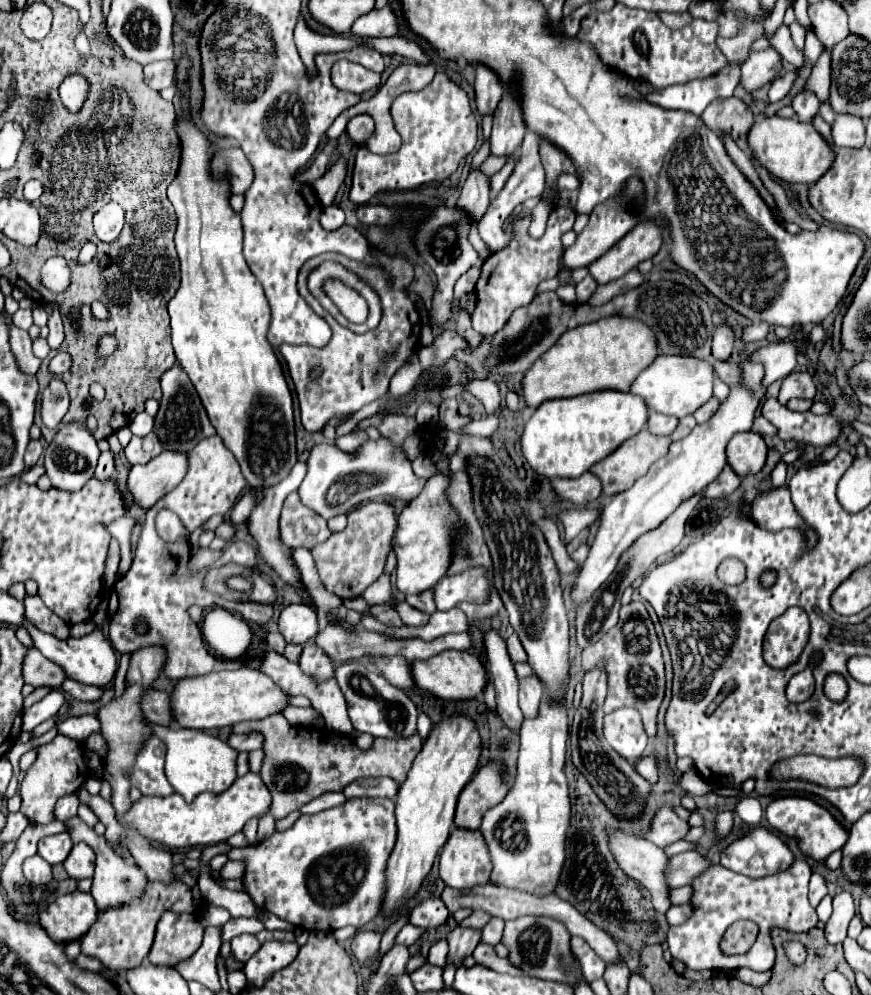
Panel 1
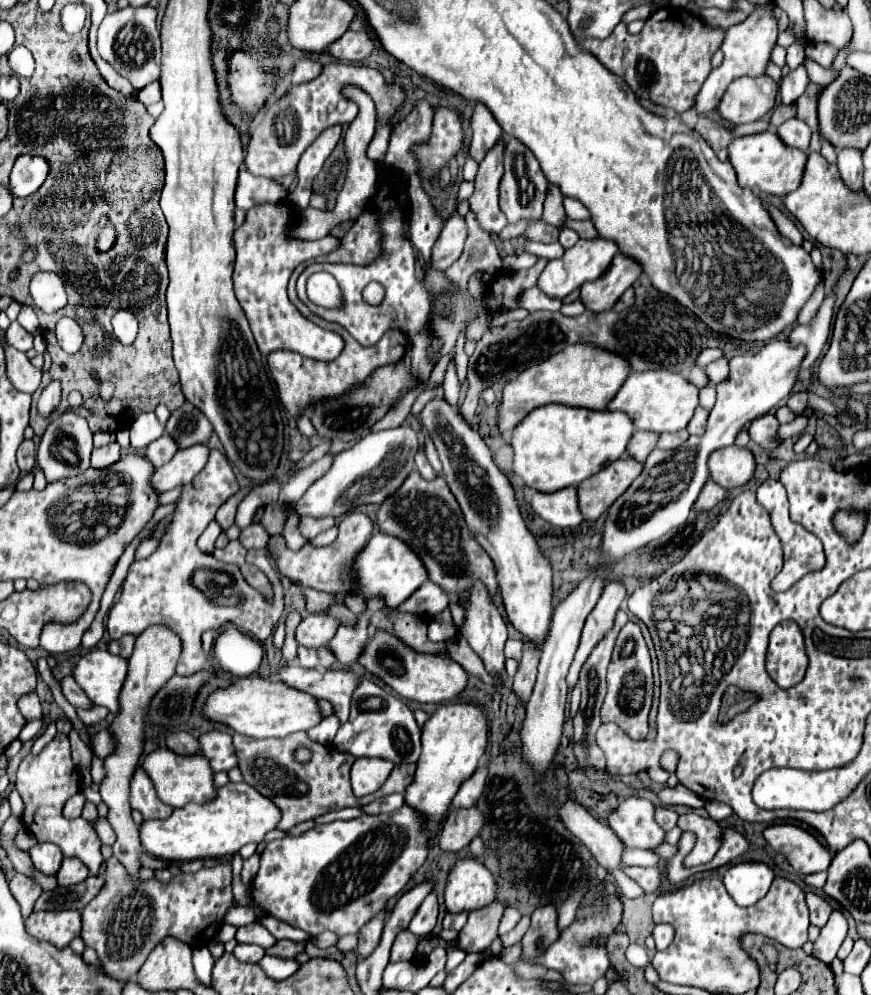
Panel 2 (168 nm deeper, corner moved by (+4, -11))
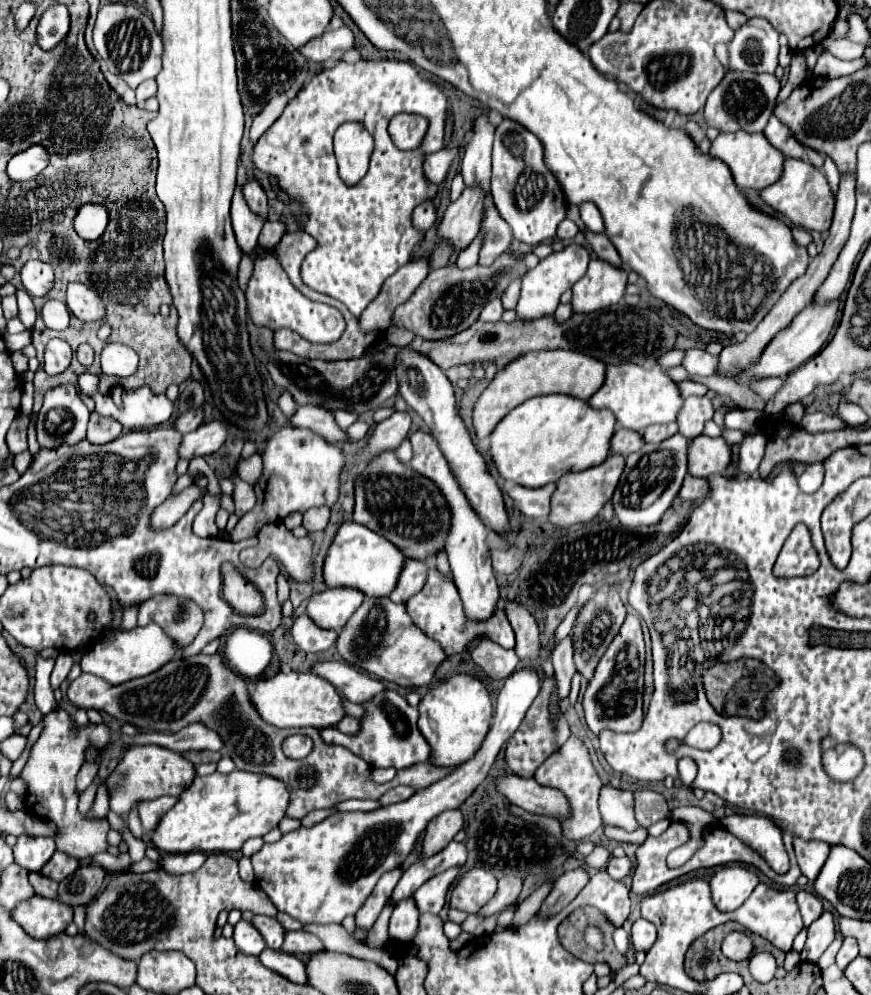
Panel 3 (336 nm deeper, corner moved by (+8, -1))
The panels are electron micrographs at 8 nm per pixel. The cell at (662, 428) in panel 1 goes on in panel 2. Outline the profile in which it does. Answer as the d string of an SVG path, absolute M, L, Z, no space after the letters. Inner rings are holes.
M635 431L629 445L627 445L627 455L631 455L633 459L639 459L639 461L645 461L647 455L655 449L657 445L657 437L655 433L651 431Z

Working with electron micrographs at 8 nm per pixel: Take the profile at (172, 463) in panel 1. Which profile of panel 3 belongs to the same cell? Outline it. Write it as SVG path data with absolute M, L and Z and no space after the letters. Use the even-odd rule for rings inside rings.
M219 421L205 423L183 437L183 441L179 445L179 457L187 459L187 461L191 461L195 457L207 457L223 445L225 437L227 437L227 429L223 423L219 423Z

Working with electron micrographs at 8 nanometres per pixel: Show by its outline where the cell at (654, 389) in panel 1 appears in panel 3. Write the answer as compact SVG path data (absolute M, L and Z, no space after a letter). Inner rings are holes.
M635 363L607 365L607 375L603 387L589 397L587 401L595 409L609 409L615 413L617 423L627 429L643 431L653 423L671 423L677 419L677 413L683 407L683 397L679 383L673 381L661 365L641 367Z

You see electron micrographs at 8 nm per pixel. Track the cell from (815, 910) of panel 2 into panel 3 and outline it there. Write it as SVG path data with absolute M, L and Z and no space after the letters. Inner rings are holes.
M801 889L799 893L797 893L797 905L799 905L799 911L801 911L801 915L803 915L803 923L809 927L815 919L819 919L819 915L823 913L823 903L821 903L821 899L815 895L815 893L811 893L811 891L805 891L805 889Z

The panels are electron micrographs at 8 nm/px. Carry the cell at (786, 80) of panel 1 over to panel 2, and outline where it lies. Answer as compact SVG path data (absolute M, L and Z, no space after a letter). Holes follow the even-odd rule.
M799 65L795 71L791 71L787 77L781 79L779 91L781 91L781 103L791 105L797 101L797 97L803 95L803 91L809 85L809 75L803 65Z

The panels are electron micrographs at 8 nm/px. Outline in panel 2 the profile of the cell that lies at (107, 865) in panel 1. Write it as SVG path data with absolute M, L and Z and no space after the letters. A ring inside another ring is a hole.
M57 733L51 743L43 747L39 755L29 753L17 771L17 781L15 789L21 793L25 801L25 811L23 811L23 823L27 829L37 837L37 841L51 841L55 843L65 857L77 857L81 859L87 869L93 873L99 873L103 855L101 855L101 841L99 835L93 827L93 823L85 821L83 817L79 819L65 819L63 817L63 805L69 797L73 797L77 791L81 791L81 777L79 769L71 761L71 751L69 751L69 739L65 733Z

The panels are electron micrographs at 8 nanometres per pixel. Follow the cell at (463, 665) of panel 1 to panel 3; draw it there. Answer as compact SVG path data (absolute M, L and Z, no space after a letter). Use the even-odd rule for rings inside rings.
M365 597L363 605L347 621L337 641L339 655L371 675L391 681L399 687L425 687L433 681L437 667L447 659L441 645L427 637L405 611L405 605L395 605L389 597Z

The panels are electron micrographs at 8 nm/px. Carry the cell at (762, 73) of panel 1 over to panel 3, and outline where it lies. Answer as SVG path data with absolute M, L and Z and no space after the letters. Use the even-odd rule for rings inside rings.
M727 73L723 81L709 93L705 103L705 121L709 127L715 127L719 131L747 131L747 133L759 133L765 129L771 113L773 113L773 101L779 93L781 85L775 75L769 73Z

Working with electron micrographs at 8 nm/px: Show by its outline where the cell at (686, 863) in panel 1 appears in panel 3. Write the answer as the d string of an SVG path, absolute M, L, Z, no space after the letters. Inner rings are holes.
M611 857L609 863L607 863L607 867L605 867L605 871L607 871L613 879L623 879L623 877L631 875L631 871L633 871L633 861L631 861L629 857L621 857L621 859Z

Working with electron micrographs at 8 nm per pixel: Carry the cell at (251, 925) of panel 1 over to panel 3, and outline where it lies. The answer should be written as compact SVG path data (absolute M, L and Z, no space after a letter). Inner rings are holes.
M255 915L251 919L253 927L263 935L267 947L271 949L279 949L283 943L283 933L285 929L279 925L279 921L275 917L265 917L265 915Z

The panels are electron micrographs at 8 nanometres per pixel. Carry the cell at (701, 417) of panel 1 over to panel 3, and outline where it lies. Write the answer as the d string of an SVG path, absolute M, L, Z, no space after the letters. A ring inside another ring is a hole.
M687 397L677 417L679 433L693 439L701 435L705 421L709 421L711 417L713 417L713 405L709 397Z

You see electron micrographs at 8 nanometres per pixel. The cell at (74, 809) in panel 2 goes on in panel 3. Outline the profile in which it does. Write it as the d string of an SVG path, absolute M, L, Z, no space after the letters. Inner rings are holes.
M99 759L95 763L85 763L79 769L79 773L77 773L77 791L79 793L83 793L93 783L93 779L97 775L97 767L99 767Z

